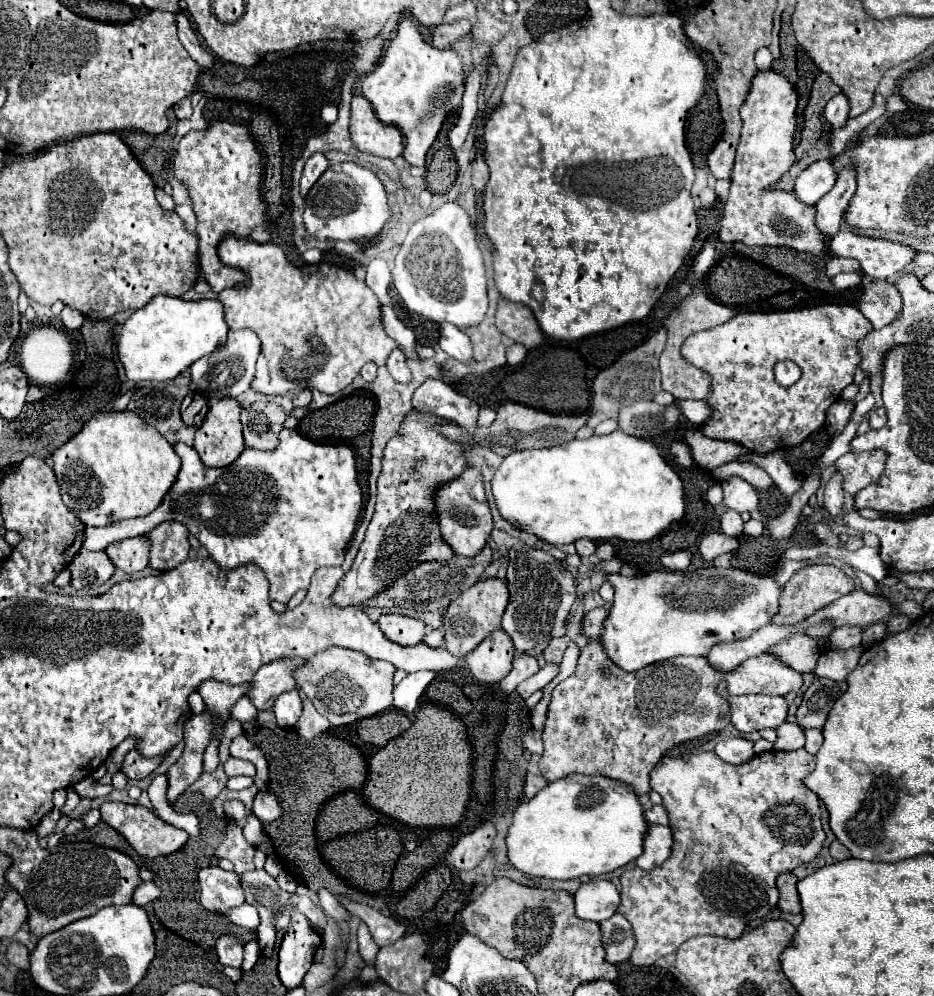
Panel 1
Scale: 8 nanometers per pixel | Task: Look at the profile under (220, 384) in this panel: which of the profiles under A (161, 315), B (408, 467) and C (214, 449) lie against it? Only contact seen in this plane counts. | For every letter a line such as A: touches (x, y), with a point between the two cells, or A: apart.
A: touches (211, 351)
B: apart
C: touches (222, 397)

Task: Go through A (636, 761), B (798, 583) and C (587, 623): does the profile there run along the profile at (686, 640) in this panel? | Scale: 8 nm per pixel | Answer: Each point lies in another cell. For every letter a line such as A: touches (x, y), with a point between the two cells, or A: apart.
A: touches (645, 665)
B: touches (778, 605)
C: touches (603, 623)

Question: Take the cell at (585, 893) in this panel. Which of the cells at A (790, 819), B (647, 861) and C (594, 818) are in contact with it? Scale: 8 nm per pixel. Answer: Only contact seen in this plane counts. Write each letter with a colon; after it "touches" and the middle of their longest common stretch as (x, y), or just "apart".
A: touches (619, 902)
B: apart
C: touches (593, 877)

